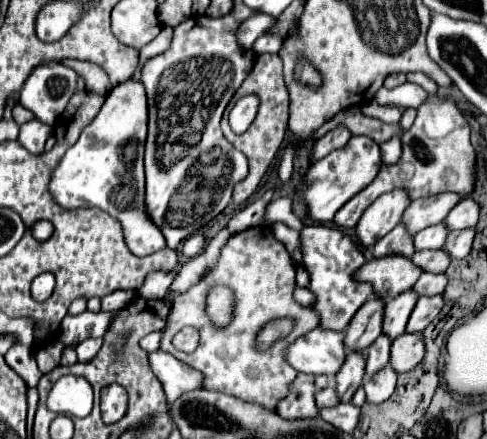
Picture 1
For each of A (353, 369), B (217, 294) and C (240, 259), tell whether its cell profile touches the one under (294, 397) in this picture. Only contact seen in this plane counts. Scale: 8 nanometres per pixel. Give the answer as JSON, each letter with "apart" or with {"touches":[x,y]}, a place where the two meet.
{"A":"apart","B":"apart","C":{"touches":[287,391]}}

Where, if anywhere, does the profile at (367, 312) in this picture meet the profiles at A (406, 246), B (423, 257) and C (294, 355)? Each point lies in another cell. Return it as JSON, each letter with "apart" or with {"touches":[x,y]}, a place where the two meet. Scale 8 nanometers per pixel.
{"A":"apart","B":"apart","C":{"touches":[344,342]}}

